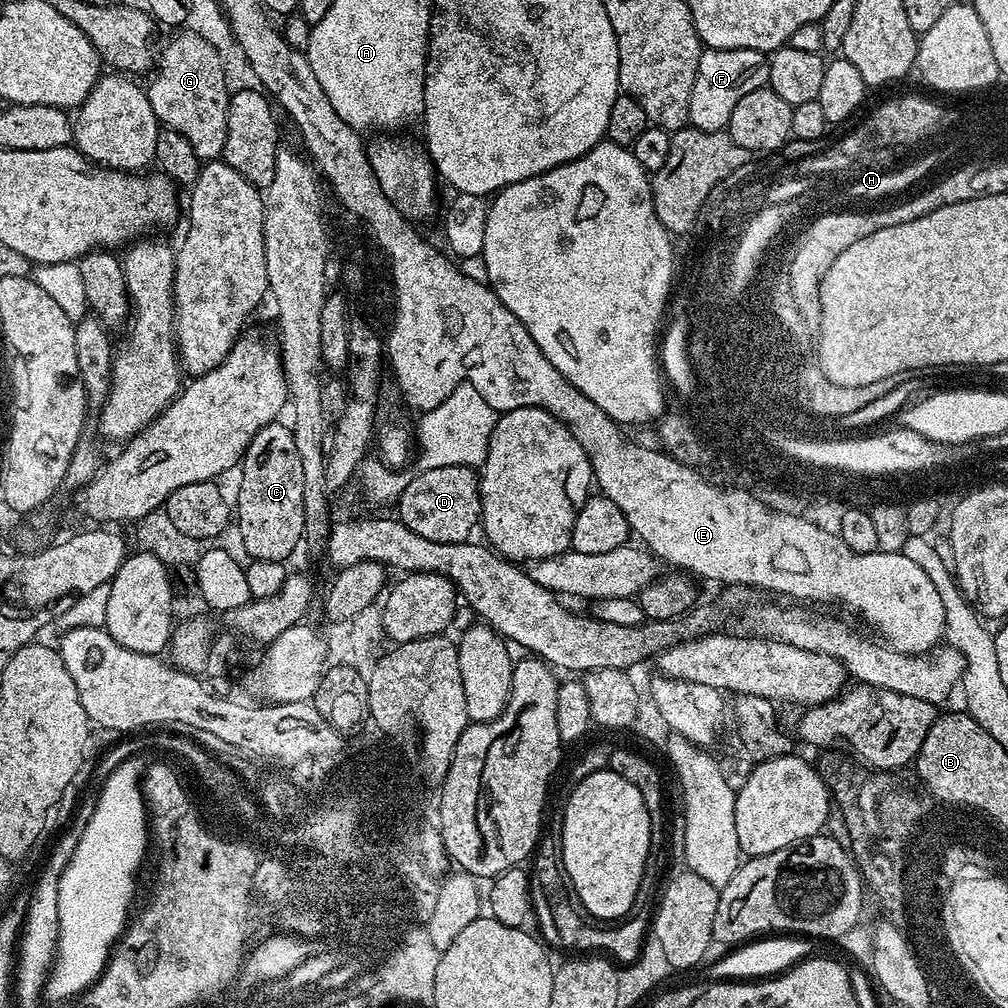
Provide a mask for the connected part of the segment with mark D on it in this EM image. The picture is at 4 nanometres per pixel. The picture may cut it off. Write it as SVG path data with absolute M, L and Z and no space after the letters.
M438 466L438 470L426 470L413 475L398 498L398 518L414 534L430 538L430 542L465 542L472 531L477 531L480 520L480 477L477 469L466 466Z

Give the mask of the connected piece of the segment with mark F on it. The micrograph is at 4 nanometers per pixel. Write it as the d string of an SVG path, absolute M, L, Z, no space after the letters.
M704 48L698 62L698 74L694 78L694 90L690 90L690 114L688 124L703 132L725 131L730 122L730 114L734 114L734 106L742 99L742 94L758 87L759 78L766 68L765 53L758 50L722 50L721 48Z

